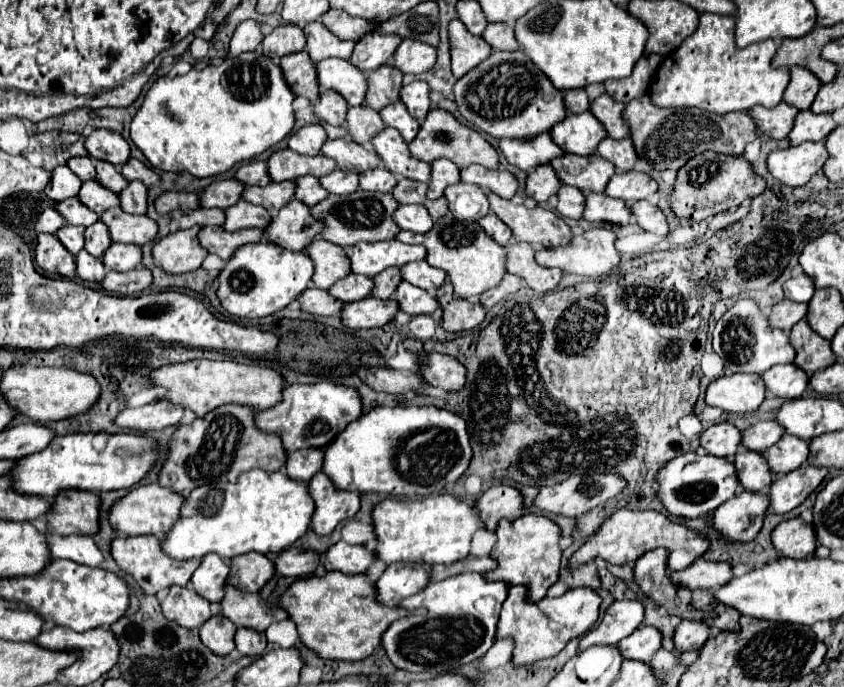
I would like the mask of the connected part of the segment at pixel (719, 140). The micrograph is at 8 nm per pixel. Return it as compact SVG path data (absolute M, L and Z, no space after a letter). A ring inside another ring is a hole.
M649 95L631 99L623 111L625 121L631 127L631 139L639 159L653 165L653 169L679 169L691 157L713 149L725 155L741 155L745 145L759 137L755 121L749 111L731 111L727 115L715 115L711 111L699 111L699 107L655 107Z

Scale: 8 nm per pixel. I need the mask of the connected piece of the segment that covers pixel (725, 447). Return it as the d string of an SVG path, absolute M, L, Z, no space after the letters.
M717 423L701 435L701 447L715 457L735 455L739 443L741 443L741 433L731 423Z

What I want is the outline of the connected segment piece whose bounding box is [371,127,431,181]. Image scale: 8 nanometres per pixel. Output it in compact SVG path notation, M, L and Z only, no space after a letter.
M383 129L373 137L373 147L383 159L383 165L397 177L407 177L415 181L431 179L431 165L421 159L411 157L409 143L395 129Z

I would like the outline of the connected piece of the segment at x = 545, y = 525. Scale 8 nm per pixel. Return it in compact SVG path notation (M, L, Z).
M523 515L515 521L503 519L497 527L499 543L491 551L491 557L499 563L495 571L485 573L487 581L503 581L507 585L525 585L527 599L537 603L545 597L547 589L559 577L559 563L561 563L561 549L559 549L559 527L543 517L543 515Z

